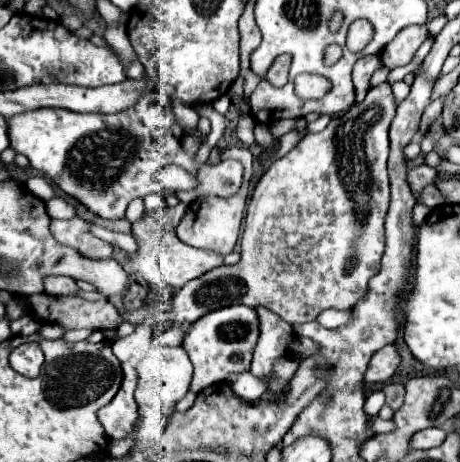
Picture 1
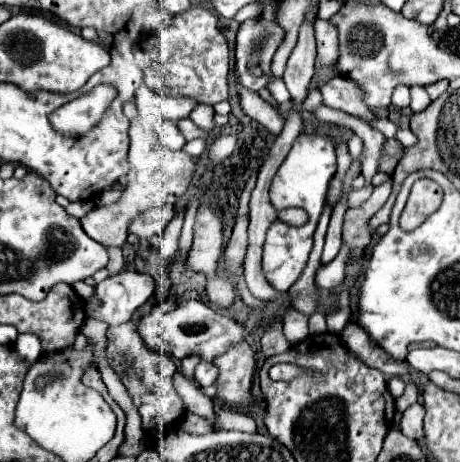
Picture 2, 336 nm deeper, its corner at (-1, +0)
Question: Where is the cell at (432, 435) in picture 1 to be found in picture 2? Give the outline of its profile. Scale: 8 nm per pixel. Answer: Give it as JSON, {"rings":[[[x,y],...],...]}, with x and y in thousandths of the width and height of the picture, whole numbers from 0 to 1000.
{"rings":[[[898,874],[876,892],[872,931],[885,948],[920,952],[920,900],[924,900],[924,887],[915,874]]]}

